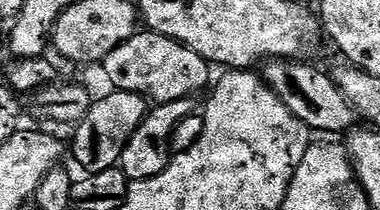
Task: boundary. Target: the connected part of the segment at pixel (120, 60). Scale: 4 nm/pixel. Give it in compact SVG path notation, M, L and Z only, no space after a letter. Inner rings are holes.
M147 29L141 30L134 37L130 37L130 41L118 45L118 49L111 51L103 61L102 70L108 74L108 79L112 82L111 86L115 90L138 93L147 97L153 104L186 99L195 96L195 91L200 91L204 86L206 86L205 88L209 86L208 70L210 70L210 64L208 60L198 53L194 53L194 49L179 43L177 39L159 35L157 31Z

